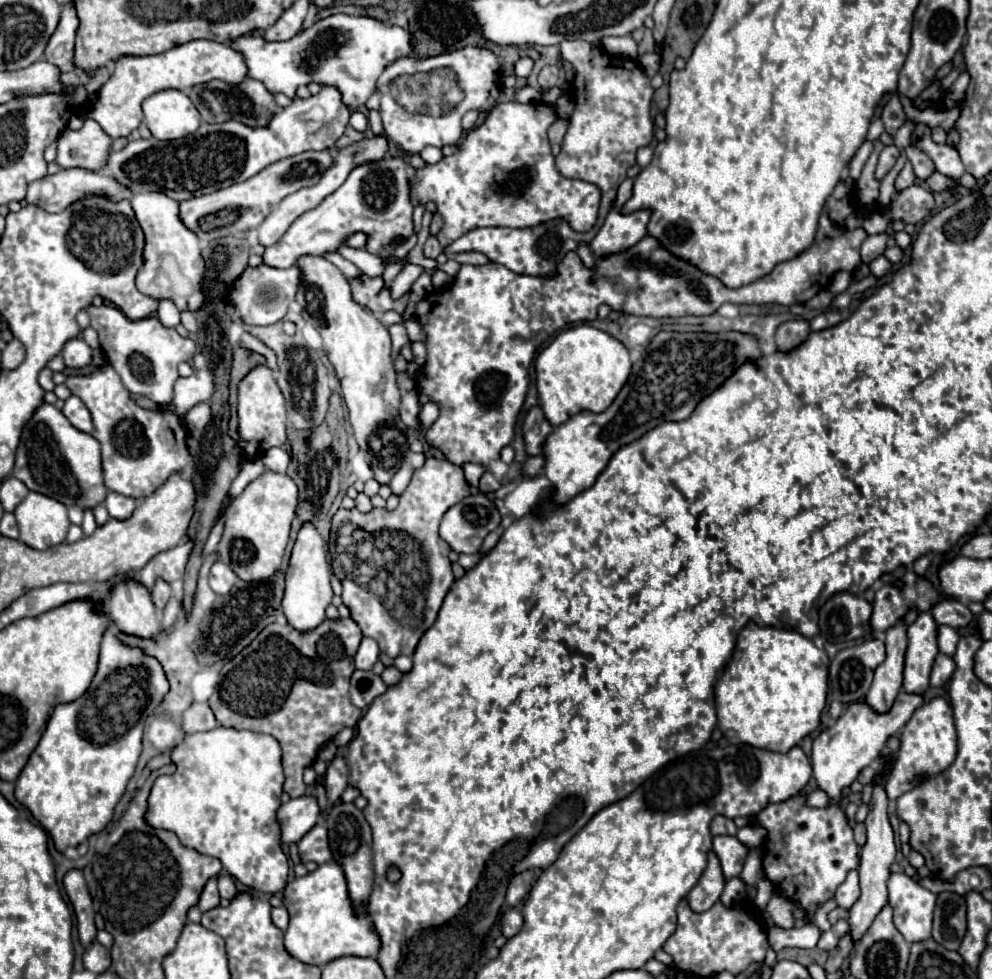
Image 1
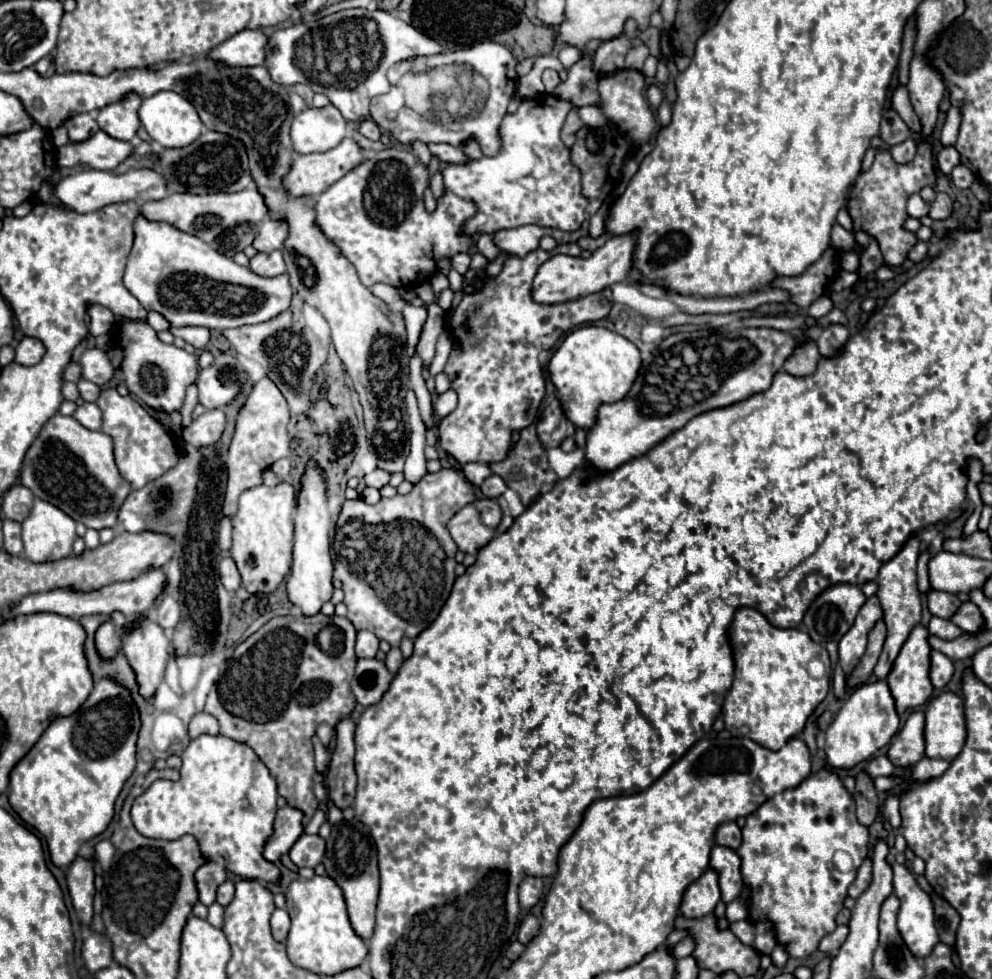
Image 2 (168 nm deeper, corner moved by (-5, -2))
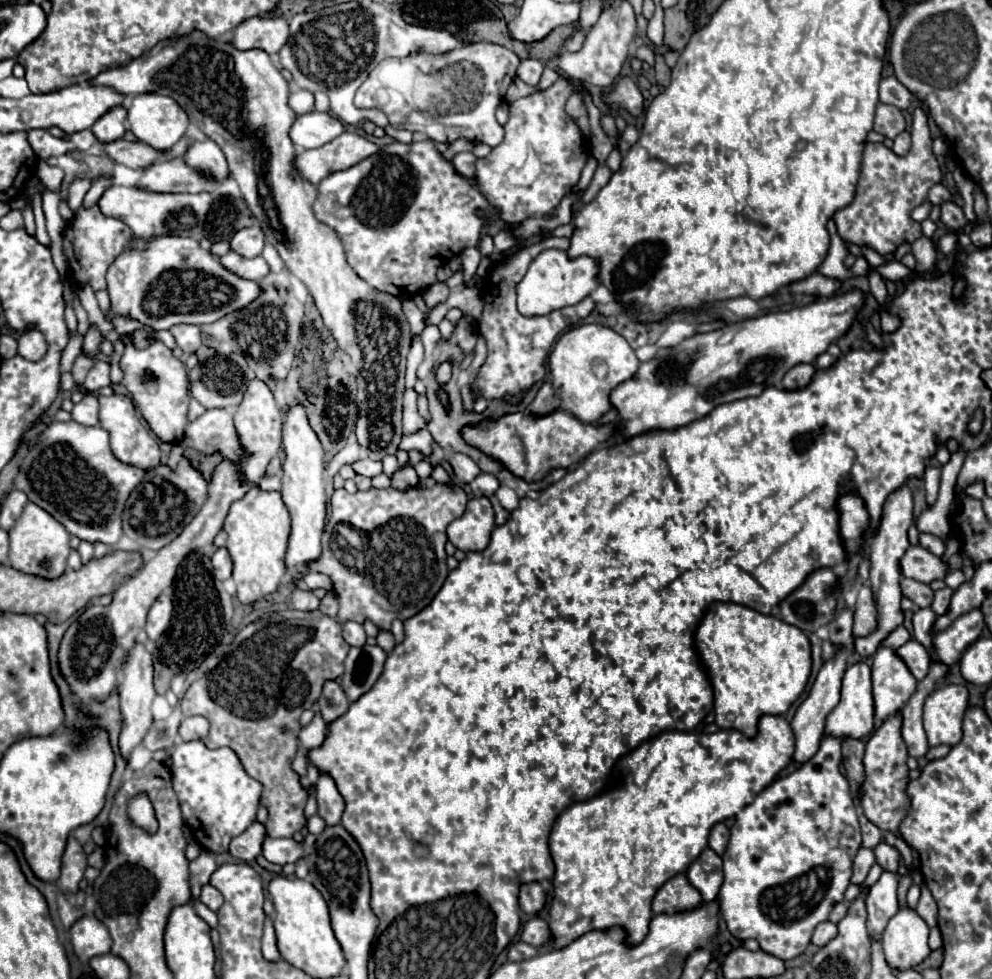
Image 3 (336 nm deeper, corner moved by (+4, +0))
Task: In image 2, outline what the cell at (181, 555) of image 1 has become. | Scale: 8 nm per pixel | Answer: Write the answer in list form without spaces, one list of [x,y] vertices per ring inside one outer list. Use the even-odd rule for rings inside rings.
[[[161,568],[157,570],[149,570],[145,574],[141,574],[137,580],[131,582],[117,582],[111,586],[105,586],[101,590],[89,592],[89,594],[79,594],[79,592],[71,592],[71,590],[51,590],[51,592],[39,592],[39,594],[29,594],[27,598],[21,600],[21,604],[13,610],[15,614],[35,614],[35,612],[55,612],[61,616],[71,616],[71,618],[81,618],[85,614],[113,614],[115,610],[121,610],[125,616],[135,616],[141,612],[147,612],[155,598],[161,594],[161,590],[165,588],[165,572]]]

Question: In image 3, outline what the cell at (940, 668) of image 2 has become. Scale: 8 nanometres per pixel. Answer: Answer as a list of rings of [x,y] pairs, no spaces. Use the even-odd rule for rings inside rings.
[[[916,640],[906,642],[896,652],[906,662],[906,666],[910,668],[914,678],[916,680],[924,680],[924,676],[928,674],[928,668],[930,668],[930,652]]]

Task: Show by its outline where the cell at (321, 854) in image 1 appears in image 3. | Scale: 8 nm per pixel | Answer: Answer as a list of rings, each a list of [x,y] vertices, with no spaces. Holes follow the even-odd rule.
[[[266,838],[266,842],[262,844],[262,854],[266,860],[280,866],[288,862],[294,864],[306,856],[304,844],[296,842],[294,838]]]

